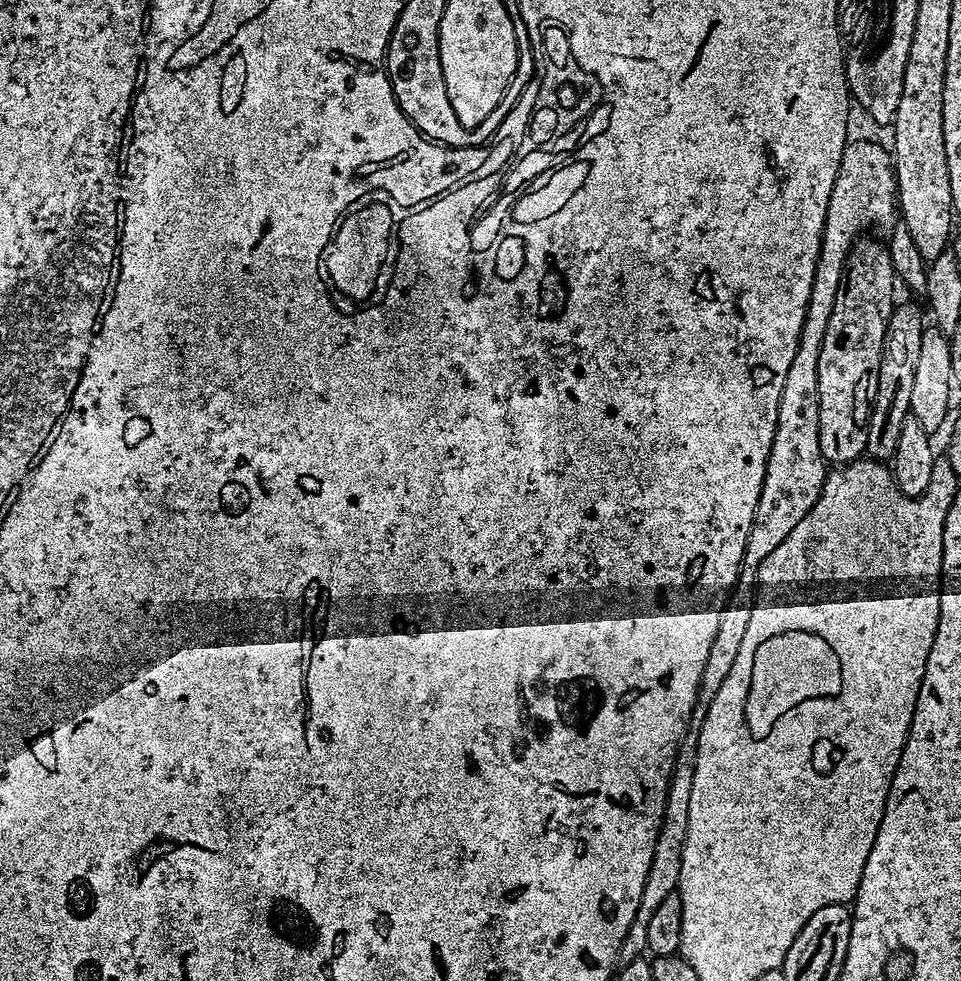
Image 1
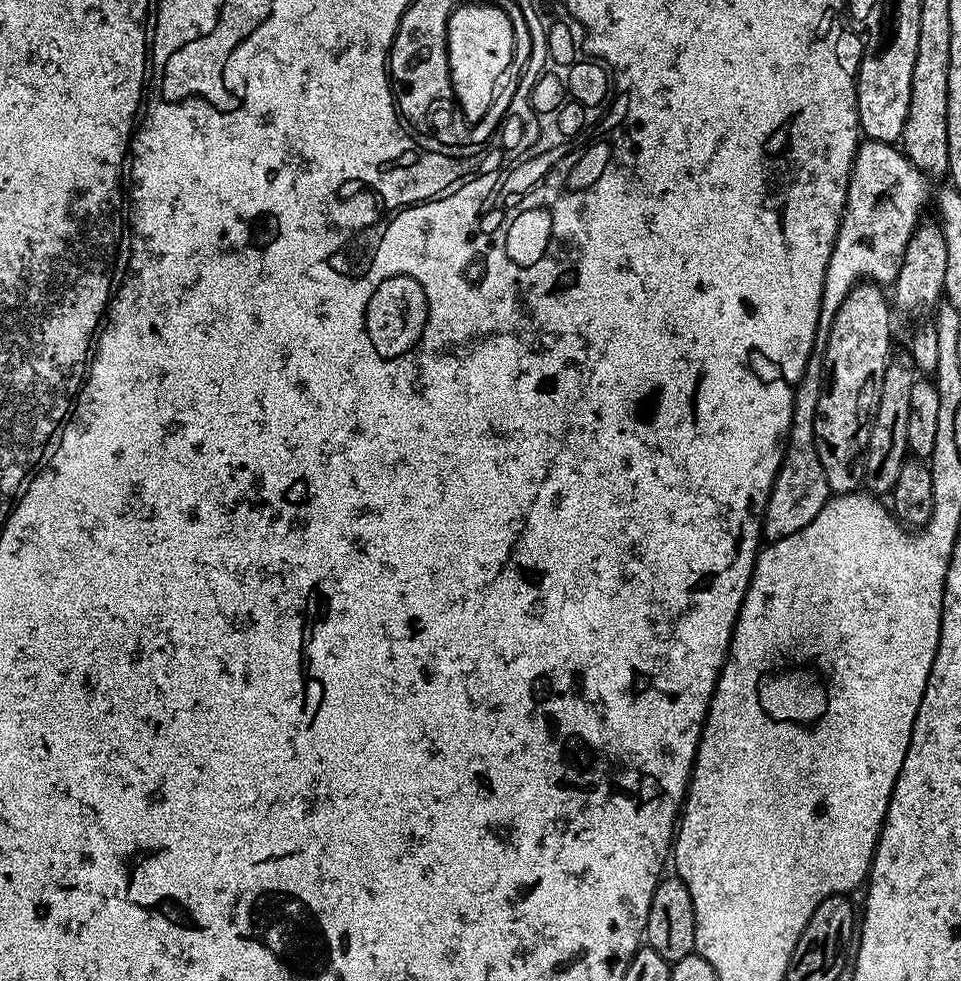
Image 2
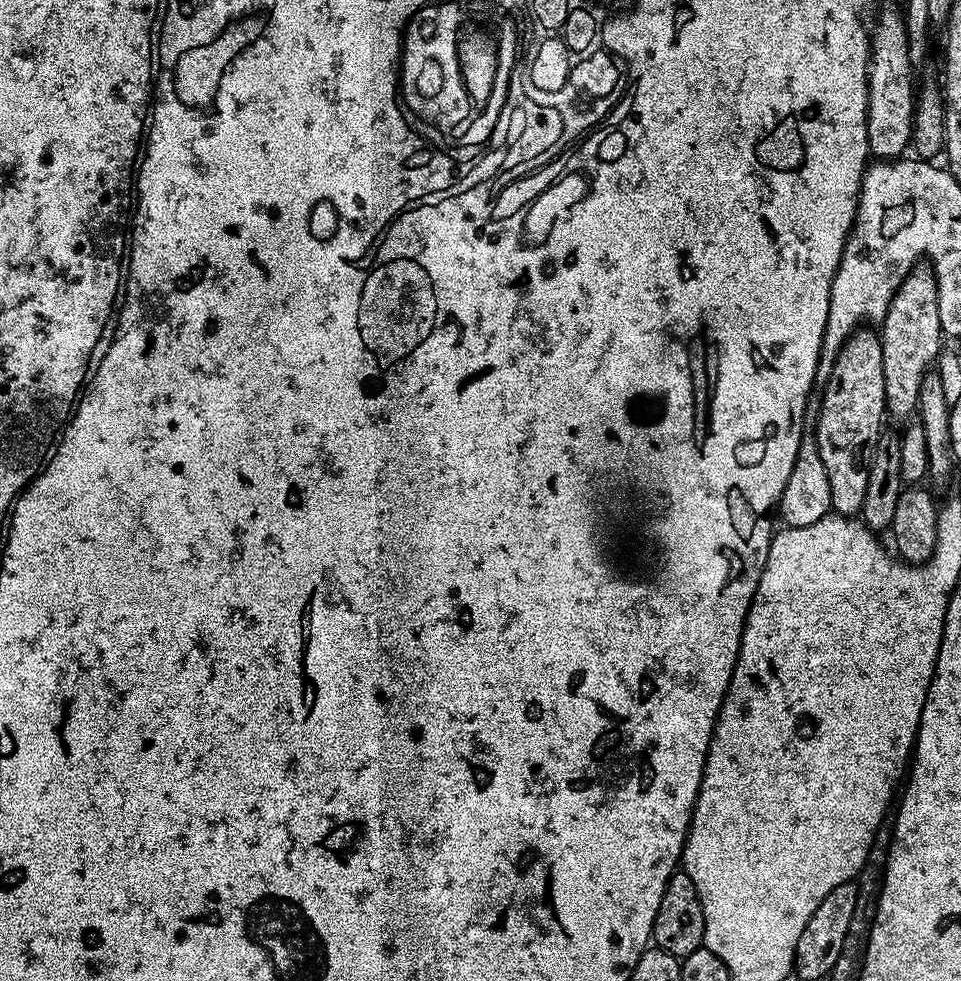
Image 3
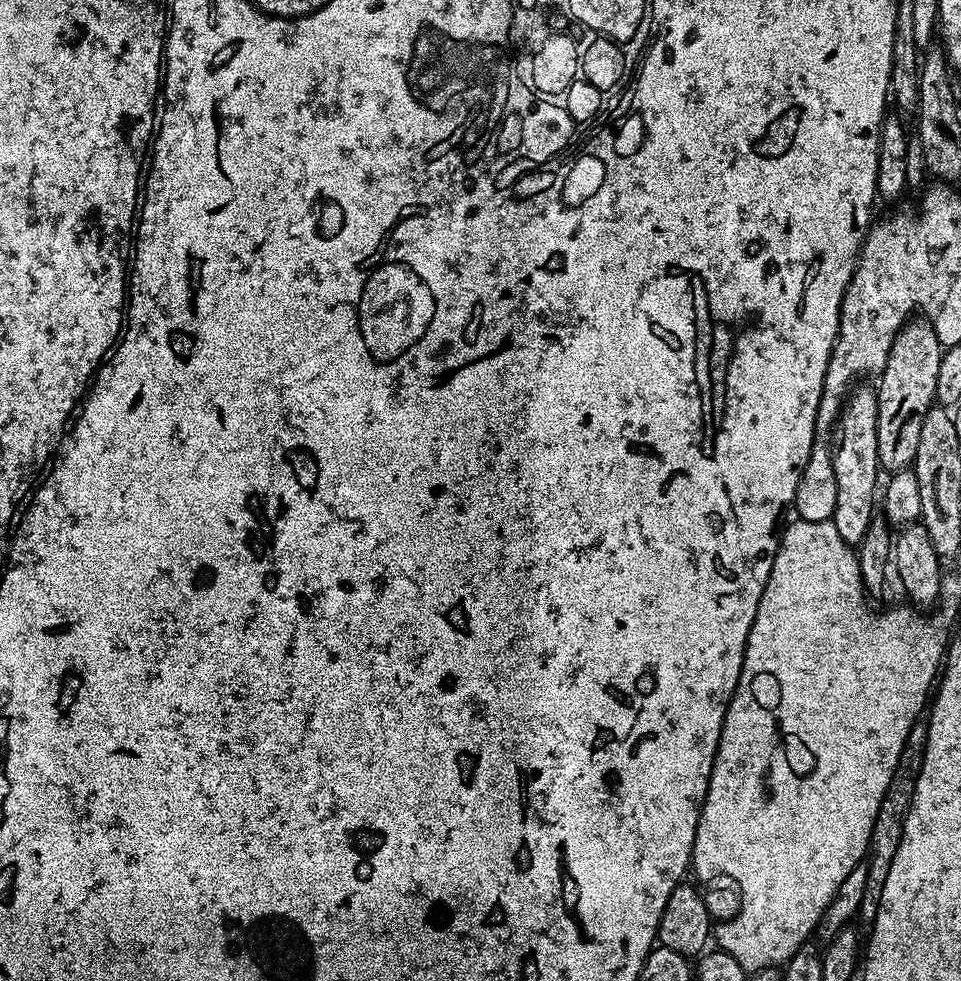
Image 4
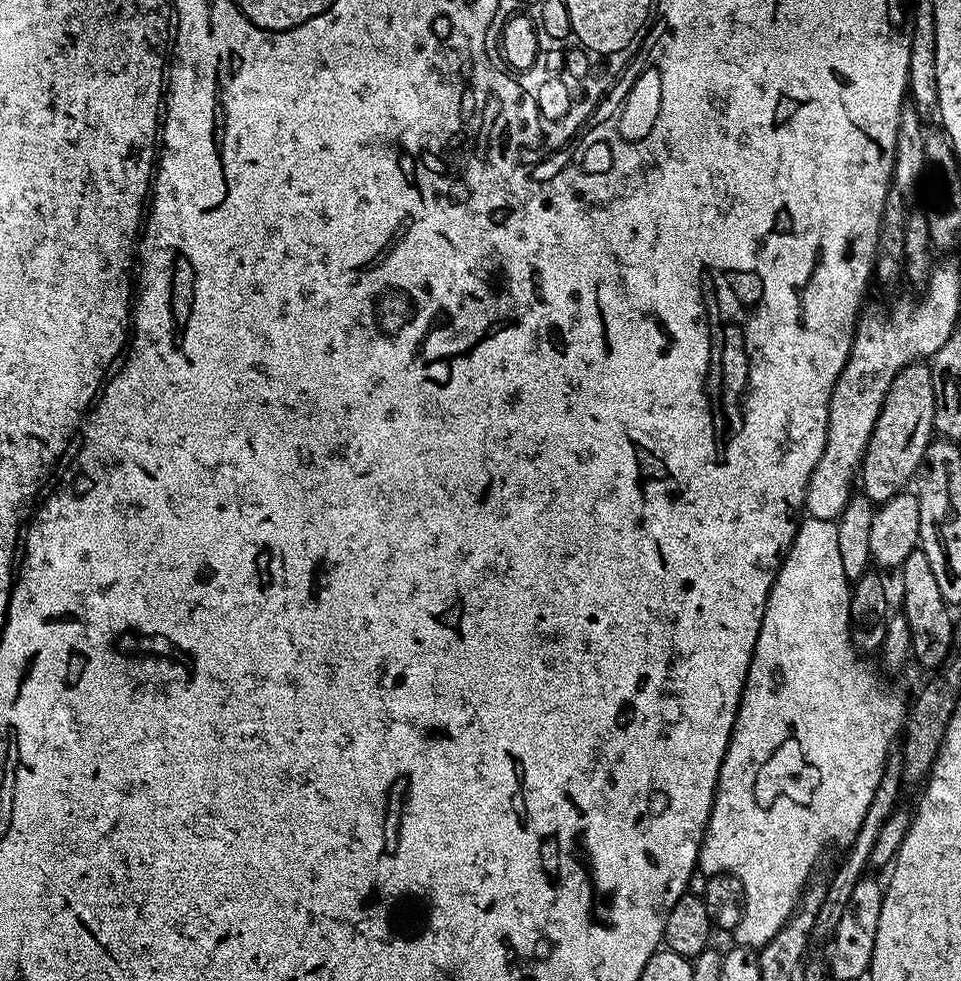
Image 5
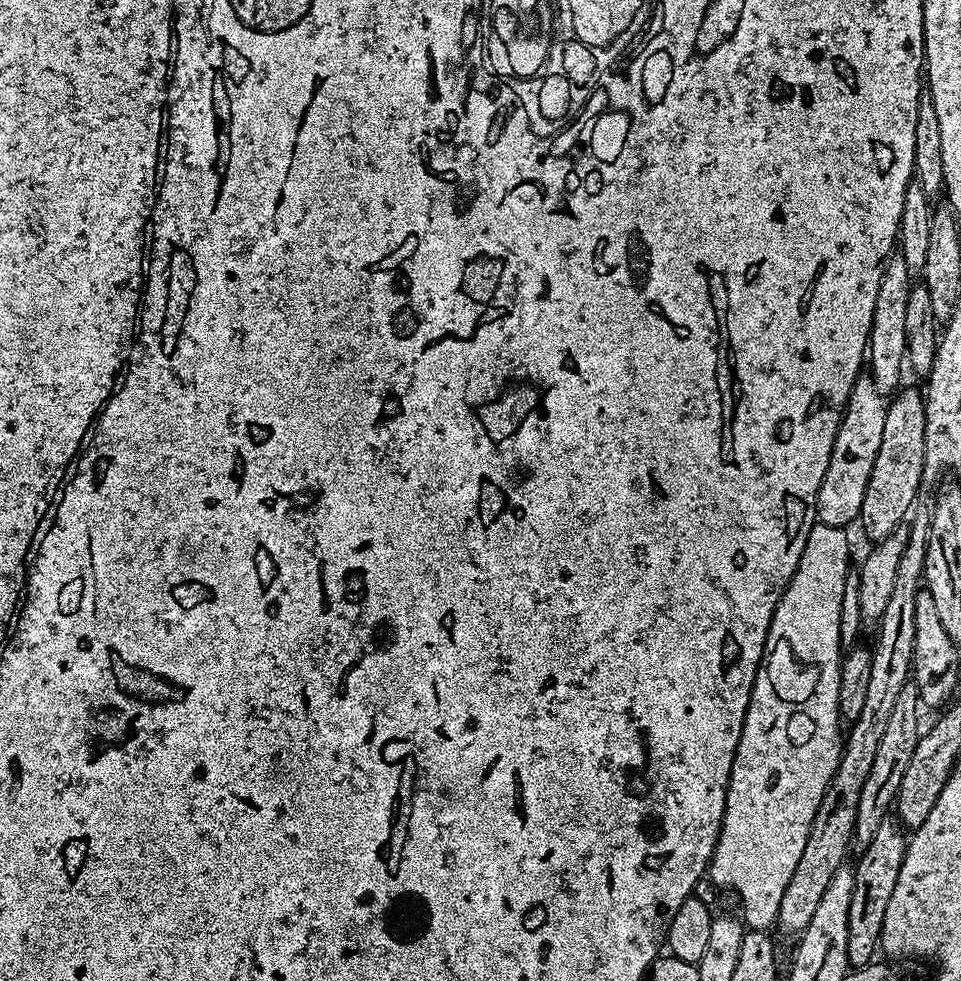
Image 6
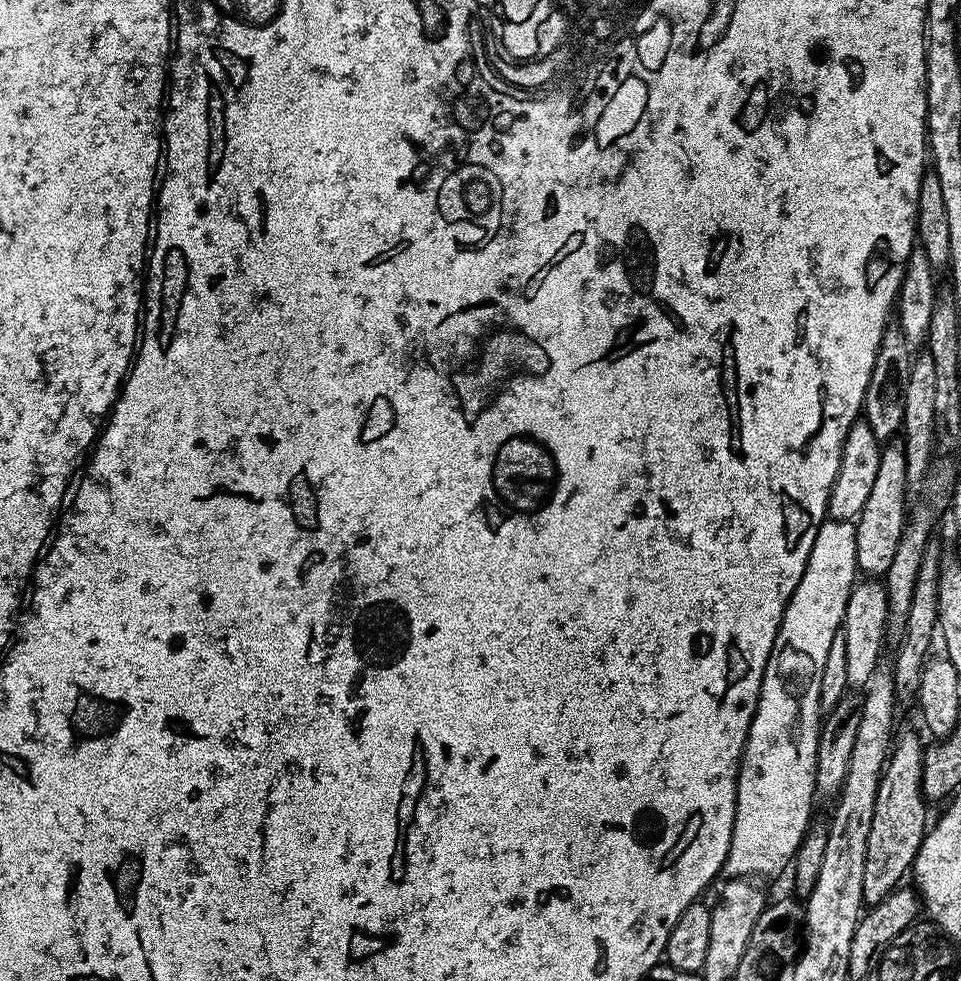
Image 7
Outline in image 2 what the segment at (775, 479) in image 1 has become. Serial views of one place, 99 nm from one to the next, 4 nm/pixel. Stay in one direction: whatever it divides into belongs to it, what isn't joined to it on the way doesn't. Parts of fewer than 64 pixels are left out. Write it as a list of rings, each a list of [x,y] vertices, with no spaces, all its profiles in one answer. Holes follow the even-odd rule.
[[[865,139],[856,150],[852,173],[848,179],[846,206],[840,219],[830,262],[826,266],[814,346],[808,356],[808,365],[804,367],[804,377],[796,385],[794,414],[784,449],[784,460],[768,496],[763,535],[769,541],[781,540],[784,536],[810,526],[810,522],[818,518],[822,506],[830,498],[826,474],[822,470],[822,462],[816,449],[814,418],[818,414],[818,398],[826,383],[824,351],[830,338],[834,316],[855,284],[895,284],[902,258],[906,254],[906,242],[922,220],[920,211],[928,200],[928,184],[929,177],[919,172],[896,144]]]

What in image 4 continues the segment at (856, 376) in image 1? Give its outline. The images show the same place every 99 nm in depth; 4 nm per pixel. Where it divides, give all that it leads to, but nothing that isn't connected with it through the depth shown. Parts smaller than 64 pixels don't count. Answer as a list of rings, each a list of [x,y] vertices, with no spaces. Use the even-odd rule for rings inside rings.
[[[853,391],[844,406],[844,413],[841,414],[840,421],[836,424],[836,433],[832,436],[836,445],[831,445],[830,448],[834,462],[834,482],[838,486],[831,522],[838,530],[838,534],[842,534],[846,543],[858,546],[877,511],[878,485],[881,483],[880,475],[882,475],[876,433],[876,419],[878,418],[876,392]]]

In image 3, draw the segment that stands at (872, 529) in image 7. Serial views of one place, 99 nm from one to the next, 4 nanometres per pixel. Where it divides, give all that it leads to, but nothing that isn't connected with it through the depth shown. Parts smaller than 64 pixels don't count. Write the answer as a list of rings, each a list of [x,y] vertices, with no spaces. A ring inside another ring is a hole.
[[[918,263],[908,271],[890,302],[888,313],[879,325],[878,335],[882,342],[882,374],[887,415],[908,416],[911,412],[913,415],[920,402],[922,378],[937,363],[942,351],[940,291],[936,285],[936,270],[931,263]]]

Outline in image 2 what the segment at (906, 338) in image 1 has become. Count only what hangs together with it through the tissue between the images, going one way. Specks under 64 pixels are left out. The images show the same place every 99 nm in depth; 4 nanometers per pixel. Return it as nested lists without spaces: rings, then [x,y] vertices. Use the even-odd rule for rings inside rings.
[[[893,355],[888,361],[882,378],[878,410],[872,416],[870,442],[862,457],[863,487],[880,498],[887,497],[894,490],[894,482],[898,482],[898,474],[901,473],[905,460],[910,456],[906,442],[906,429],[910,419],[910,390],[914,390],[918,373],[911,355],[903,355]]]

